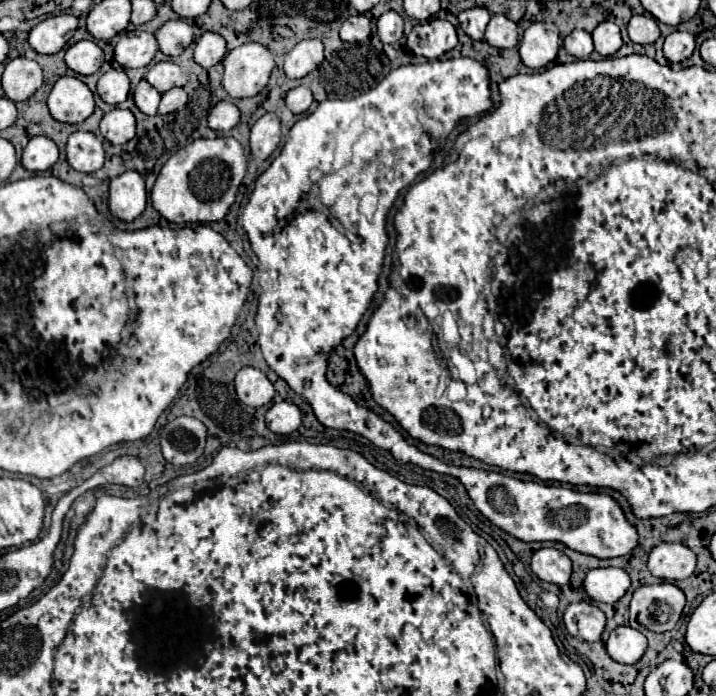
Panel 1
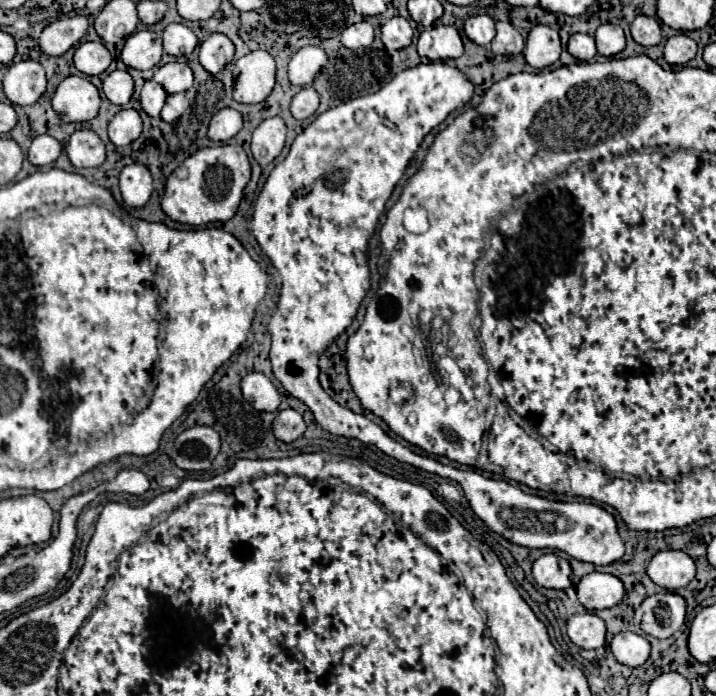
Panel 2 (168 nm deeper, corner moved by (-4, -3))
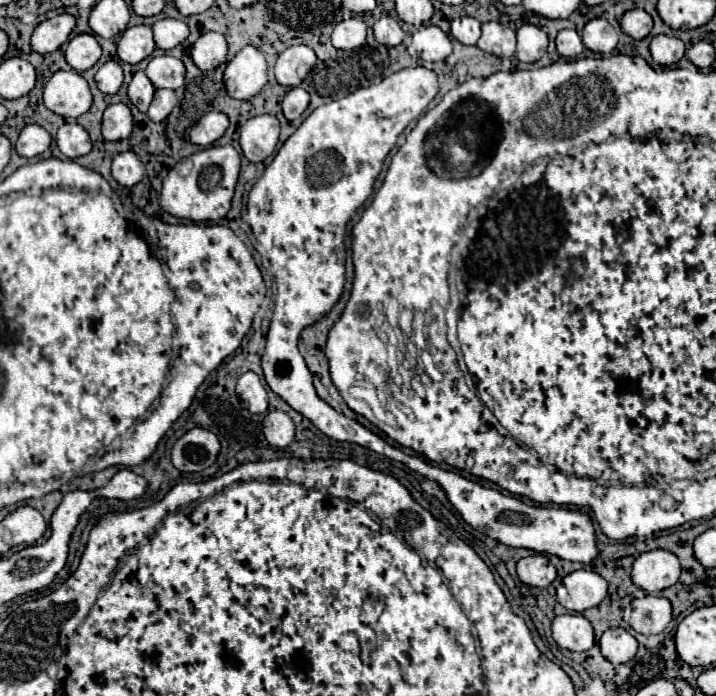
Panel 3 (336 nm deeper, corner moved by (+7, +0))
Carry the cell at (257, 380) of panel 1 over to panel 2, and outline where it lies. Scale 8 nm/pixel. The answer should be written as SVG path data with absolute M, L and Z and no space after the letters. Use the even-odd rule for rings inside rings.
M248 372L242 378L242 396L250 402L256 410L274 412L280 406L280 394L274 388L272 380L262 372Z

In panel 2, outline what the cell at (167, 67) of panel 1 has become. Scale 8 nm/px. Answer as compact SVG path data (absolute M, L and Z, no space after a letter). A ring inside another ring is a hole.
M172 62L164 64L154 72L154 82L158 82L168 94L186 92L192 86L192 70L188 64Z

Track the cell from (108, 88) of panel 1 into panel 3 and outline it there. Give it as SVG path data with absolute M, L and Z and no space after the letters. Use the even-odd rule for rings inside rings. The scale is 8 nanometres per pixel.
M107 61L105 65L99 67L95 73L95 83L101 93L105 95L115 95L123 83L123 71L117 61Z

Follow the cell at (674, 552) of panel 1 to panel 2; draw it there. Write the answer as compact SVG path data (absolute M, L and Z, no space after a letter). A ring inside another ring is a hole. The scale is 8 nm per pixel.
M664 550L654 554L648 564L648 576L666 590L678 590L696 576L694 560L682 550Z

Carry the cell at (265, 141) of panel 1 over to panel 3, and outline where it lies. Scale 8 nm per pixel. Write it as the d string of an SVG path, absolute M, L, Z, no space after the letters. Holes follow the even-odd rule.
M259 115L241 127L241 149L251 161L265 161L273 155L279 141L279 119L275 115Z

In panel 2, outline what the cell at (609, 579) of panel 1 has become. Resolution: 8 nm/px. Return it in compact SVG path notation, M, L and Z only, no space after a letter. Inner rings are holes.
M600 572L586 574L578 582L576 592L578 592L578 600L582 602L582 606L590 612L602 610L602 608L612 608L626 594L620 578L616 578L612 574L600 574Z

